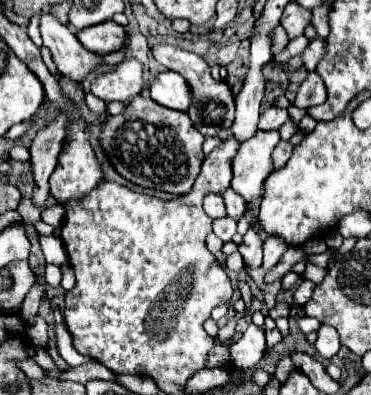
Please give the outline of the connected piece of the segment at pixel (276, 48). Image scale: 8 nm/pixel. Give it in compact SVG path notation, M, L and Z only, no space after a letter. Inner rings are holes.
M278 26L278 28L276 28L276 32L274 32L274 40L272 40L272 52L274 52L274 54L282 52L282 50L286 48L286 44L288 44L288 42L290 42L290 40L288 40L288 36L286 36L284 28L282 28L282 26Z

